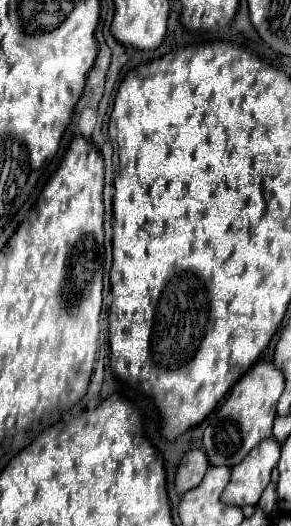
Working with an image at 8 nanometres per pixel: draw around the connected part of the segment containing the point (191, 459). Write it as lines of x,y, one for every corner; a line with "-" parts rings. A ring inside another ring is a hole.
202,449
188,451
182,457
180,465
178,465
176,493
182,495
182,493
194,489
202,481
202,477
204,477
204,473
206,473
208,467
210,467
210,463
208,463
208,457
206,457
206,453

